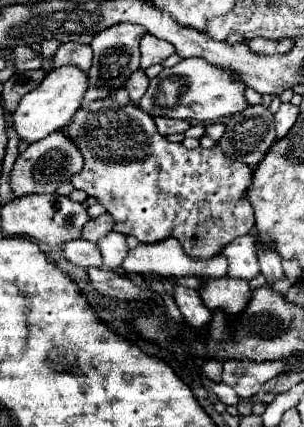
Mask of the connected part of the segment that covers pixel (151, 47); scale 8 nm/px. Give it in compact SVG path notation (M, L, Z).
M145 35L141 39L141 69L147 69L155 63L161 63L163 59L167 59L169 55L173 55L175 49L171 43L163 41L163 39L157 39L153 35Z

